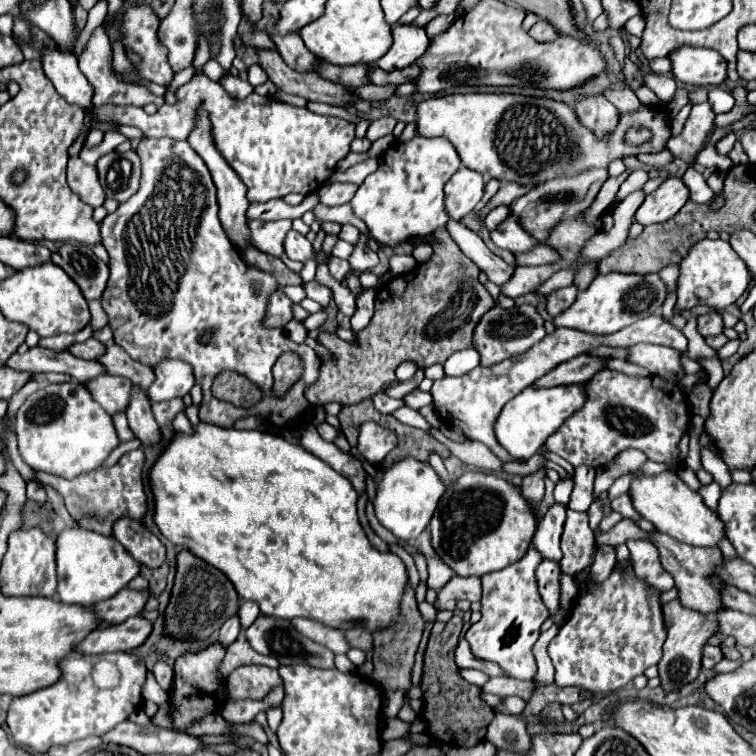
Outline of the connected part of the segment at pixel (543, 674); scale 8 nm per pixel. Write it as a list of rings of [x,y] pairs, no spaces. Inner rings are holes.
[[[556,624],[550,630],[542,630],[540,638],[534,644],[534,658],[536,658],[536,664],[538,664],[538,674],[536,674],[534,682],[538,682],[538,684],[550,684],[554,680],[554,666],[550,662],[546,648],[548,648],[550,640],[556,636],[556,632],[558,632]]]

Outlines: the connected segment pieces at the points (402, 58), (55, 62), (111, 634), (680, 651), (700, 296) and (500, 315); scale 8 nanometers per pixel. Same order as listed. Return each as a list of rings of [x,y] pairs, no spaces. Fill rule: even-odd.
[[[396,24],[392,28],[392,46],[390,50],[378,60],[378,68],[382,70],[394,70],[394,68],[406,68],[414,64],[428,48],[430,40],[424,32],[424,28],[416,24]]]
[[[58,48],[44,50],[42,66],[46,76],[52,80],[56,92],[74,106],[90,108],[94,88],[90,88],[90,82],[82,76],[78,68],[78,60],[74,54],[64,54]]]
[[[134,616],[122,624],[110,624],[92,632],[80,646],[80,654],[104,654],[104,652],[128,652],[142,646],[152,632],[152,622],[144,616]]]
[[[678,598],[664,604],[662,612],[664,612],[664,626],[668,630],[668,638],[664,642],[664,656],[658,662],[658,672],[660,672],[664,692],[668,692],[668,690],[674,690],[688,682],[694,682],[698,678],[700,668],[702,668],[702,664],[700,664],[702,646],[708,642],[708,638],[712,634],[716,634],[718,620],[714,616],[706,616],[702,612],[682,606],[682,602]]]
[[[704,238],[696,242],[688,256],[680,262],[680,276],[678,276],[678,300],[676,300],[676,312],[692,310],[694,306],[712,306],[712,308],[726,308],[734,304],[742,292],[748,288],[752,276],[748,268],[744,268],[742,258],[734,252],[730,242],[724,240],[710,240]]]
[[[532,304],[514,306],[512,310],[504,310],[502,306],[496,306],[486,316],[482,316],[478,328],[474,330],[472,344],[480,350],[480,364],[490,366],[490,364],[496,364],[504,358],[510,358],[518,352],[530,350],[544,336],[546,336],[544,318],[540,316],[540,312]]]

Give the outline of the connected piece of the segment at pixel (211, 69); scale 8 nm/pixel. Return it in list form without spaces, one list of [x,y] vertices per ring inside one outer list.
[[[216,59],[209,60],[203,67],[203,74],[213,81],[218,81],[224,74],[224,69]]]

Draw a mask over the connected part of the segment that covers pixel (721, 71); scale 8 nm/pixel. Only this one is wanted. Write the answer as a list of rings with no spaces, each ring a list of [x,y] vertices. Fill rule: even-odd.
[[[680,46],[670,56],[672,74],[684,84],[712,86],[726,78],[726,60],[710,48]]]

